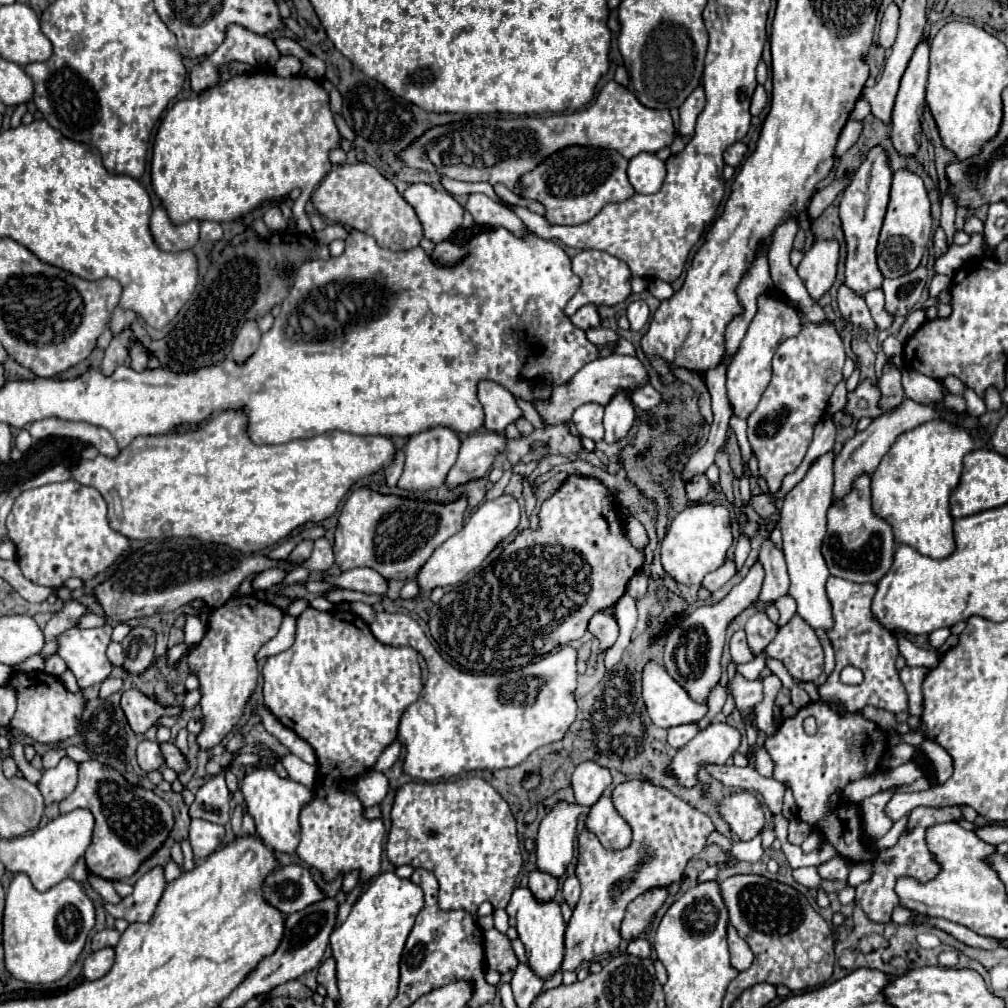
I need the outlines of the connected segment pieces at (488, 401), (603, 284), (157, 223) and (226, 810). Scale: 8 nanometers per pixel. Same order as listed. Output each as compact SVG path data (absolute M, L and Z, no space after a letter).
M482 381L478 385L478 399L484 405L486 429L494 433L504 433L510 423L516 423L524 413L518 407L514 395L498 383Z
M580 251L574 259L572 259L572 271L582 279L582 285L578 289L578 293L570 299L568 307L566 307L566 315L574 315L582 305L594 303L594 305L616 305L622 303L632 291L630 291L630 269L624 261L602 253L602 251Z
M162 205L154 209L150 219L150 231L154 235L154 241L158 243L160 249L172 251L172 253L192 249L198 241L198 229L200 229L200 223L196 219L174 225Z
M224 773L214 775L198 789L194 803L190 805L190 817L218 825L226 825L230 821L230 791L224 783Z

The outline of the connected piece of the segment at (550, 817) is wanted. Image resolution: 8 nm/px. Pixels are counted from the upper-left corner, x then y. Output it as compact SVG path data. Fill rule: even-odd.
M560 801L542 819L536 837L536 869L560 879L574 857L576 817L588 814L590 807Z

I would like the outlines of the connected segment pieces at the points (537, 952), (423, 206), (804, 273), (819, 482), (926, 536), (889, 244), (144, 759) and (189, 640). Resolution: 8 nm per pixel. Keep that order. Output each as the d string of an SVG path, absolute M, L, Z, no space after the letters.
M520 887L512 893L510 903L506 905L506 913L510 917L516 917L516 929L520 935L520 941L524 943L526 957L528 957L528 967L540 977L540 979L550 979L558 969L564 959L564 919L560 913L560 905L550 901L550 903L538 903L532 893L526 887Z
M414 183L404 191L404 199L414 207L424 237L432 243L446 241L462 225L464 209L448 191L438 191L428 183Z
M836 239L814 241L798 265L798 277L804 281L812 299L820 299L836 281L840 245Z
M826 453L816 463L812 463L806 477L786 495L784 505L780 509L780 529L782 529L782 553L788 565L790 575L790 589L788 595L796 601L796 613L812 627L830 631L834 627L832 619L832 605L826 595L826 581L830 571L822 557L822 539L826 535L826 511L832 503L832 461L834 455Z
M932 419L926 421L906 433L902 433L890 447L890 451L882 457L878 469L872 475L872 503L874 511L892 525L892 531L896 535L898 543L914 547L918 553L932 557L932 559L944 559L948 557L956 545L952 535L952 515L950 515L950 493L960 481L962 473L962 459L966 453L974 449L974 439L970 433L966 433L964 427L954 425L946 419Z
M906 169L894 173L892 193L888 211L884 217L884 225L878 241L878 267L884 277L900 277L904 273L914 271L920 265L924 249L932 235L932 217L930 217L930 199L922 179Z
M140 741L136 747L136 759L144 771L154 771L164 765L164 757L156 741Z
M188 615L186 617L186 627L184 627L184 643L186 645L194 645L194 643L200 643L202 637L206 633L206 627L202 625L202 621L198 617L192 617Z

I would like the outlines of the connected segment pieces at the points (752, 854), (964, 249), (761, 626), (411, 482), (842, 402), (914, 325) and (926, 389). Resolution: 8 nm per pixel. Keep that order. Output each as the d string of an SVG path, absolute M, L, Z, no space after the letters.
M760 835L754 837L752 841L746 841L746 843L740 841L740 845L732 843L732 847L728 849L728 855L736 857L740 861L750 861L750 863L758 861L762 857L762 853L764 853L764 849L762 849L762 843L760 843Z
M972 233L972 235L970 235L970 241L968 241L966 245L962 245L962 247L952 245L950 251L948 251L944 257L936 259L934 271L936 271L936 273L944 273L944 275L948 275L948 277L954 277L954 273L956 273L960 267L964 267L964 265L968 265L968 263L980 259L982 255L984 255L984 253L982 253L982 235L980 235L980 233Z
M756 611L748 621L746 621L746 627L744 627L746 635L748 635L748 645L750 649L754 651L754 655L760 655L768 643L774 639L774 635L778 633L778 627L776 623L772 623L766 615L766 611Z
M432 427L428 431L422 431L422 433L410 437L408 445L404 447L406 461L404 461L404 473L398 481L398 487L406 489L406 491L430 491L430 489L440 487L444 483L450 467L456 461L458 449L460 449L458 435L446 427Z
M840 381L830 397L830 405L828 405L828 413L836 415L840 411L844 411L846 407L846 381Z
M919 308L918 310L912 310L905 319L905 322L901 326L897 339L904 344L910 336L920 328L926 321L926 313Z
M902 371L902 387L904 395L918 403L940 403L942 399L942 385L926 375L920 375L918 371Z

